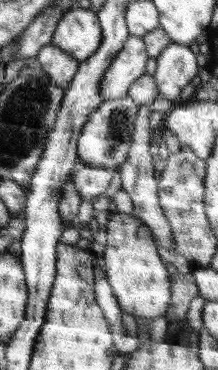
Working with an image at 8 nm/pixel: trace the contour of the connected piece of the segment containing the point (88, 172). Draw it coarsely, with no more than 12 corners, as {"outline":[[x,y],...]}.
{"outline":[[79,161],[71,174],[81,201],[110,187],[113,170]]}

